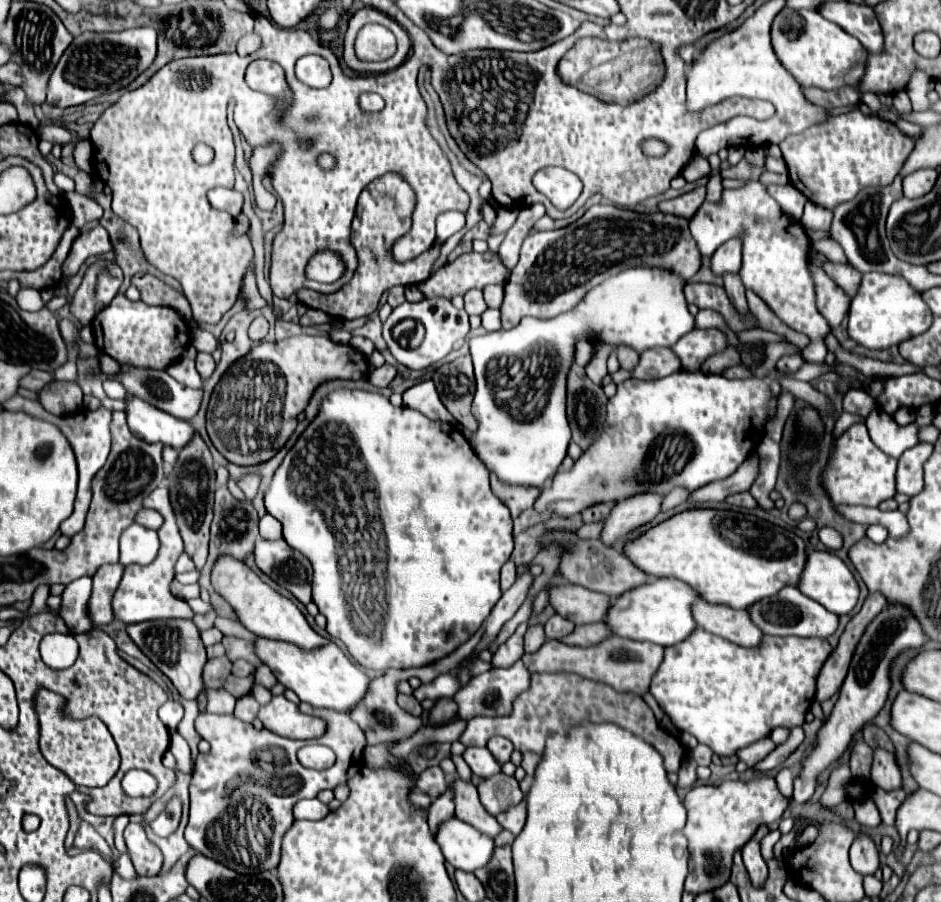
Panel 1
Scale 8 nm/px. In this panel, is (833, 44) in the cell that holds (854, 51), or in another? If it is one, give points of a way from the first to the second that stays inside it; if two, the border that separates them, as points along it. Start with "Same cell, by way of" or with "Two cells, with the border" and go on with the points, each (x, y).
Same cell, by way of (844, 50)

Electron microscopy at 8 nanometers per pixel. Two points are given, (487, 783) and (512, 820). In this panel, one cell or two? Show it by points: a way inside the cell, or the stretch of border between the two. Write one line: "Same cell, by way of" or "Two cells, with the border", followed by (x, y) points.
Two cells, with the border (496, 817), (498, 816), (498, 814), (505, 812), (506, 810), (508, 810), (508, 808), (513, 808), (516, 804), (519, 804), (521, 801), (524, 800)

